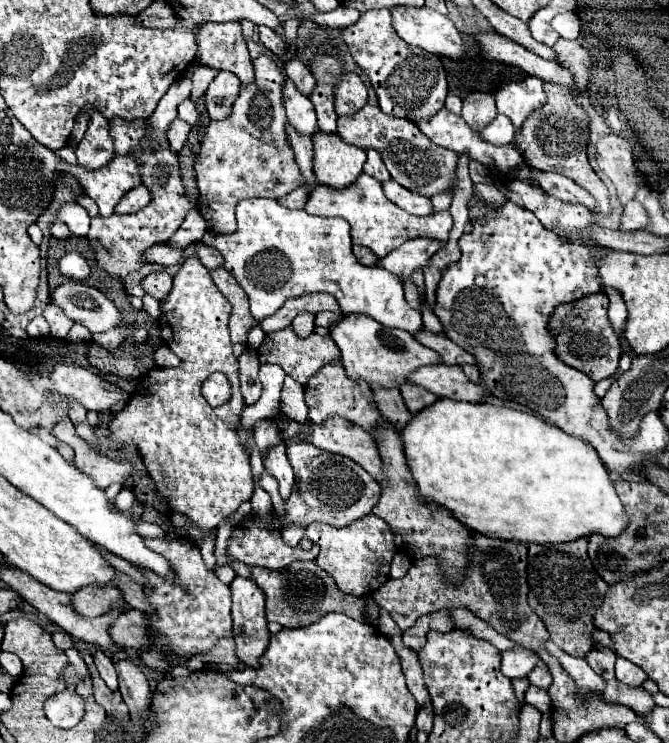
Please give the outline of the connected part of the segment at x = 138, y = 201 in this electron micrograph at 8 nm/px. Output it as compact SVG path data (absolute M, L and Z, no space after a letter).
M144 185L134 187L120 199L120 203L116 205L116 213L120 213L120 215L136 213L138 209L144 209L150 201L152 201L152 193Z

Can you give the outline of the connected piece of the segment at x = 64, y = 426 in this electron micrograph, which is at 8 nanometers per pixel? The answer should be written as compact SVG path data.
M60 421L54 427L54 435L68 443L76 457L74 457L74 465L82 471L88 473L94 483L98 483L100 489L106 489L112 483L120 483L120 485L130 485L132 477L134 477L134 467L130 461L122 461L122 459L110 459L106 455L100 455L98 451L94 451L74 429L74 425L70 421Z

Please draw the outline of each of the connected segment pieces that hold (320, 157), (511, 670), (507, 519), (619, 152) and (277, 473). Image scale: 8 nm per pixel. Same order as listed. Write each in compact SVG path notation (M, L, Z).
M316 133L314 141L314 173L320 185L332 189L350 187L366 163L366 151L344 143L338 135Z
M522 645L510 649L510 651L502 651L502 673L508 679L524 679L528 677L528 673L538 665L540 655L532 649L526 649Z
M438 399L406 425L404 453L420 497L446 507L460 523L486 537L548 545L592 535L618 537L628 525L628 513L596 449L532 413L488 403Z
M612 133L602 135L596 143L596 159L598 159L598 167L616 185L622 205L626 205L638 191L634 179L634 159L632 159L630 143L620 135L618 137Z
M282 441L276 447L272 447L268 451L268 455L264 457L264 469L272 477L276 477L278 487L280 487L280 497L284 501L288 501L290 491L294 487L294 473L292 473L292 467L290 467L288 459L286 459L286 447L284 447Z

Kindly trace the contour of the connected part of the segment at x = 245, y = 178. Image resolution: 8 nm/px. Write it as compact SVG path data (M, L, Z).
M260 55L254 61L254 73L254 83L240 91L238 99L232 105L230 117L210 121L194 165L200 191L198 209L208 221L208 229L216 233L232 233L236 229L234 207L238 201L248 197L278 199L304 185L300 169L294 161L294 153L286 143L284 133L284 77L276 63L266 55Z

